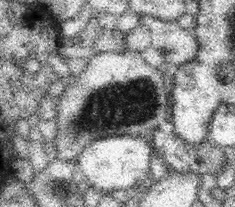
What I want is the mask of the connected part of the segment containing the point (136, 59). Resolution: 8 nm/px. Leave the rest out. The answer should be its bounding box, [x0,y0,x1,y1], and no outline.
[54,48,171,160]

